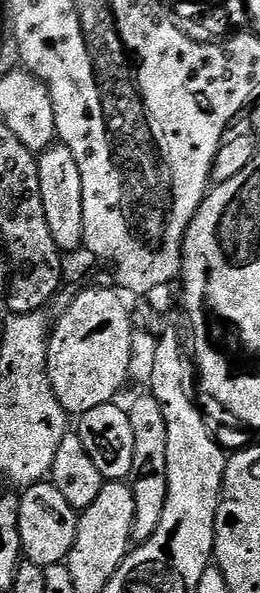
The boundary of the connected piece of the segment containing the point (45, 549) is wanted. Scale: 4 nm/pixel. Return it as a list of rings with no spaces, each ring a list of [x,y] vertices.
[[[50,482],[32,484],[26,489],[27,493],[19,496],[19,529],[21,530],[21,542],[23,543],[23,555],[28,561],[35,563],[41,569],[54,564],[62,564],[67,555],[73,550],[77,530],[79,529],[80,513],[69,502],[65,502],[61,490],[57,490]]]

